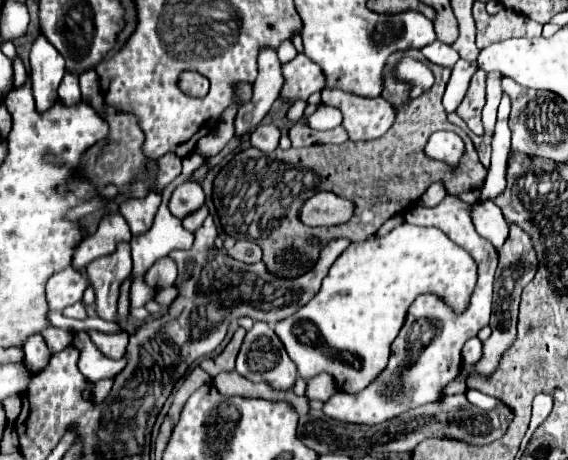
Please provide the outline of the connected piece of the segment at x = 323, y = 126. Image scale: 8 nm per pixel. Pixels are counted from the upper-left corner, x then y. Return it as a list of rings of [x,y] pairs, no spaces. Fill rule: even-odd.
[[[322,103],[319,108],[307,118],[307,124],[309,124],[313,130],[331,130],[331,128],[341,126],[341,120],[343,120],[343,114],[341,114],[337,108]]]

